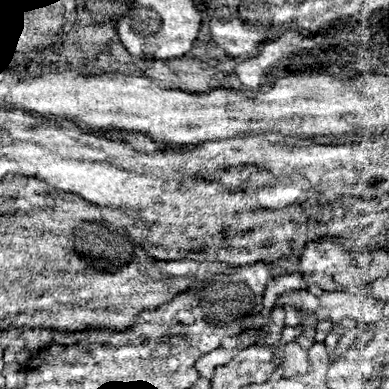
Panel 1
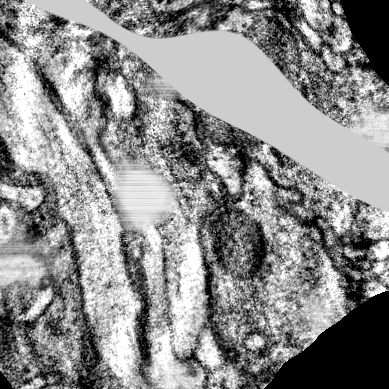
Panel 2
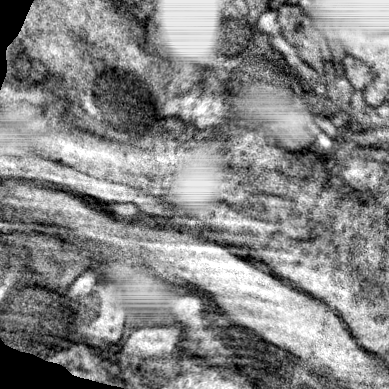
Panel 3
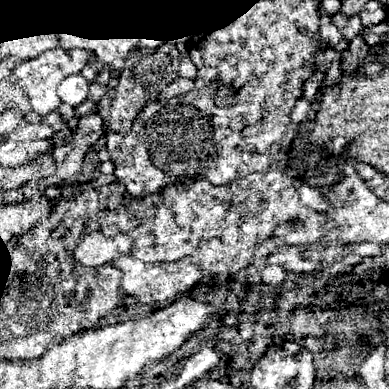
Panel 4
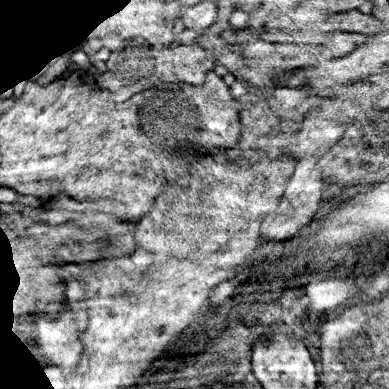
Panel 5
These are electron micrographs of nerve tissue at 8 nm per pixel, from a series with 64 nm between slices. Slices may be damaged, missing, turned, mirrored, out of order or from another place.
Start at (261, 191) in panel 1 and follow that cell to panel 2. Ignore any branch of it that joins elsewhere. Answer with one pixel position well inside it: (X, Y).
(120, 98)

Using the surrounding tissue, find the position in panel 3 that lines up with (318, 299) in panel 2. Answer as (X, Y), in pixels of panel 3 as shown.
(70, 4)

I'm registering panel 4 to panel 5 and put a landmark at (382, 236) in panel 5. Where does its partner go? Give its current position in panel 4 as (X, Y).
(123, 378)

